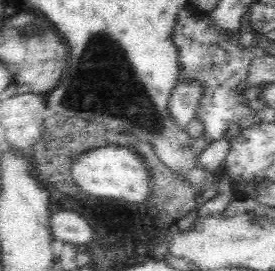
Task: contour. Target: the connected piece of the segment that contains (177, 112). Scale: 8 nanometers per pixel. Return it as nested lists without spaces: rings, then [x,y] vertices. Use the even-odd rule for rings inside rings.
[[[194,80],[185,81],[173,88],[168,104],[168,113],[179,126],[187,126],[196,117],[195,111],[205,92],[205,87],[201,83]]]

